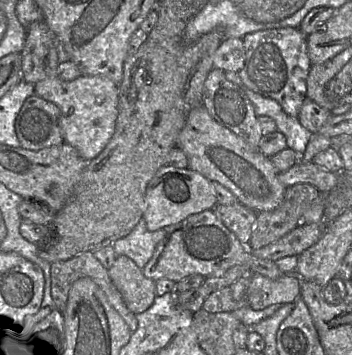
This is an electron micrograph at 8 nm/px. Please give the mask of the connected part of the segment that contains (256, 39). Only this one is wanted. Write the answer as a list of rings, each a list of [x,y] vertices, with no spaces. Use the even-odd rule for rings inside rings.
[[[294,27],[261,30],[245,35],[245,63],[238,72],[242,87],[276,100],[288,115],[297,117],[307,97],[306,83],[312,66],[307,37],[299,28]]]

